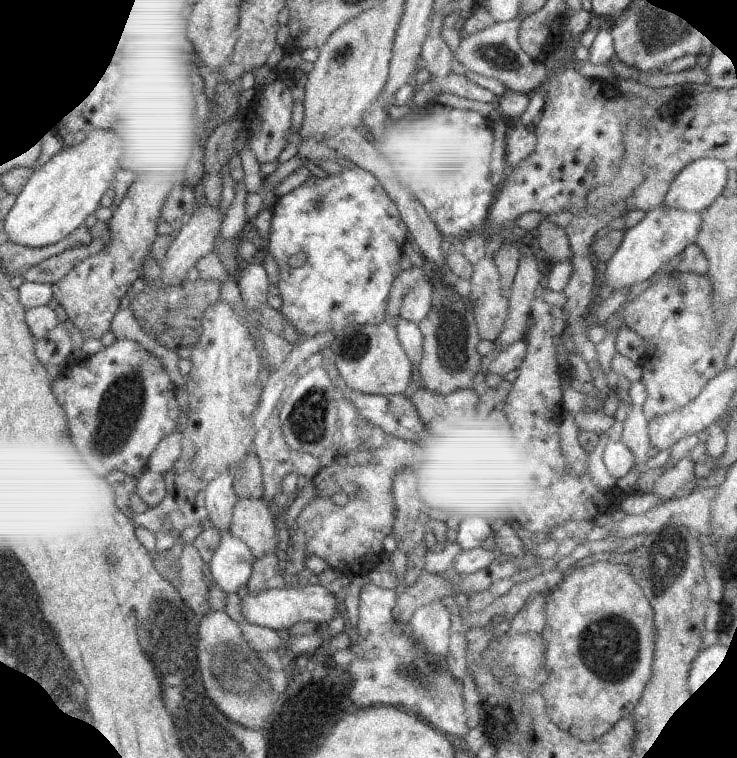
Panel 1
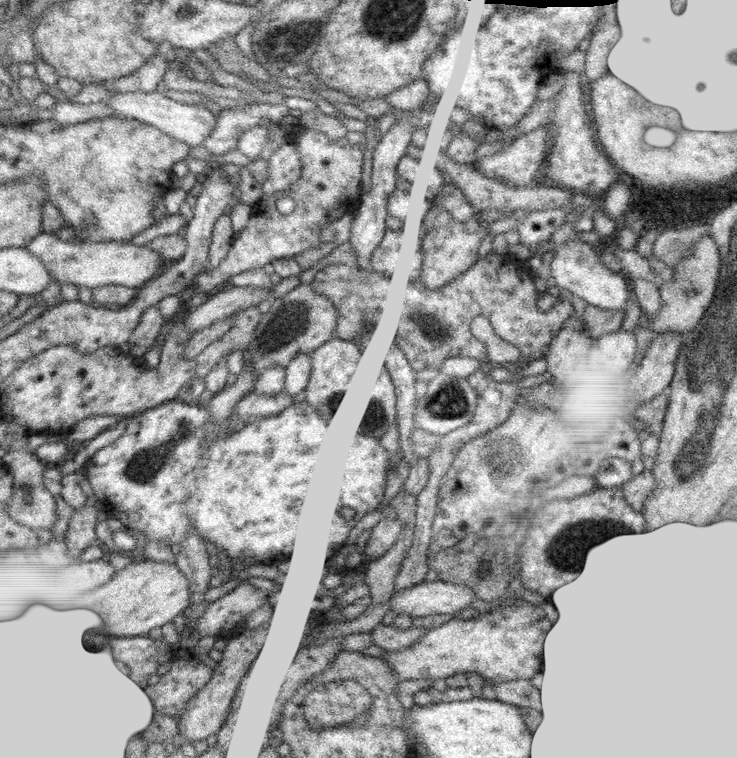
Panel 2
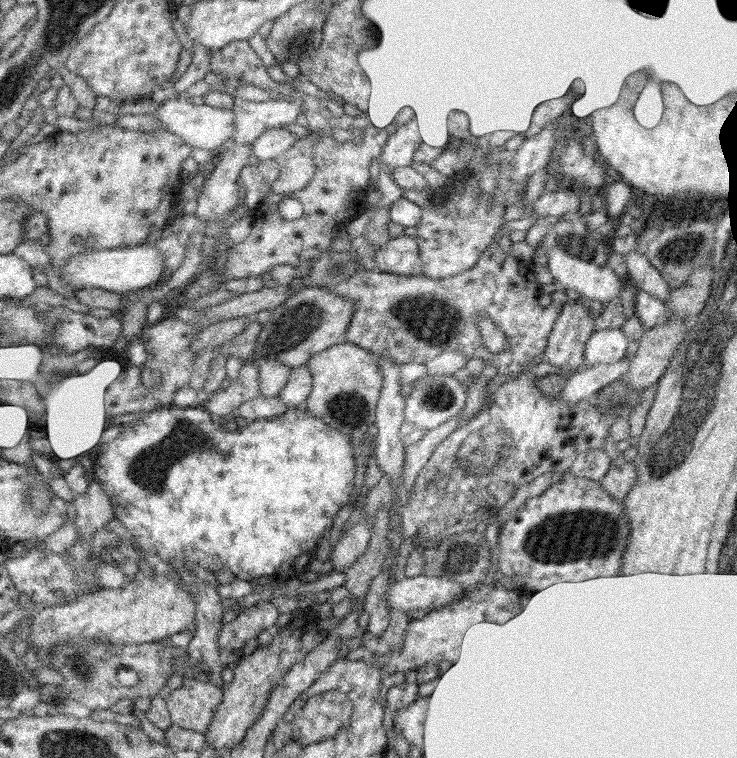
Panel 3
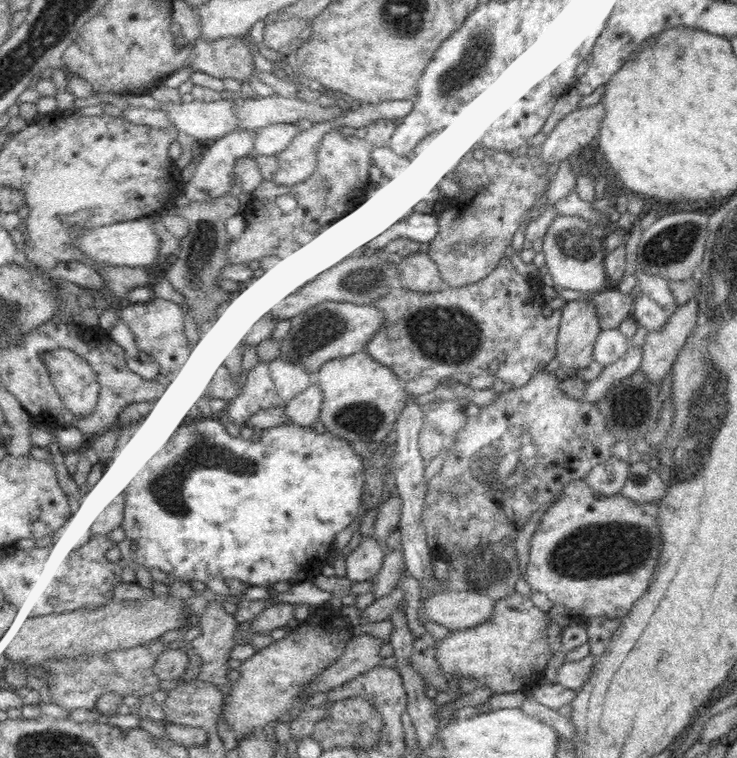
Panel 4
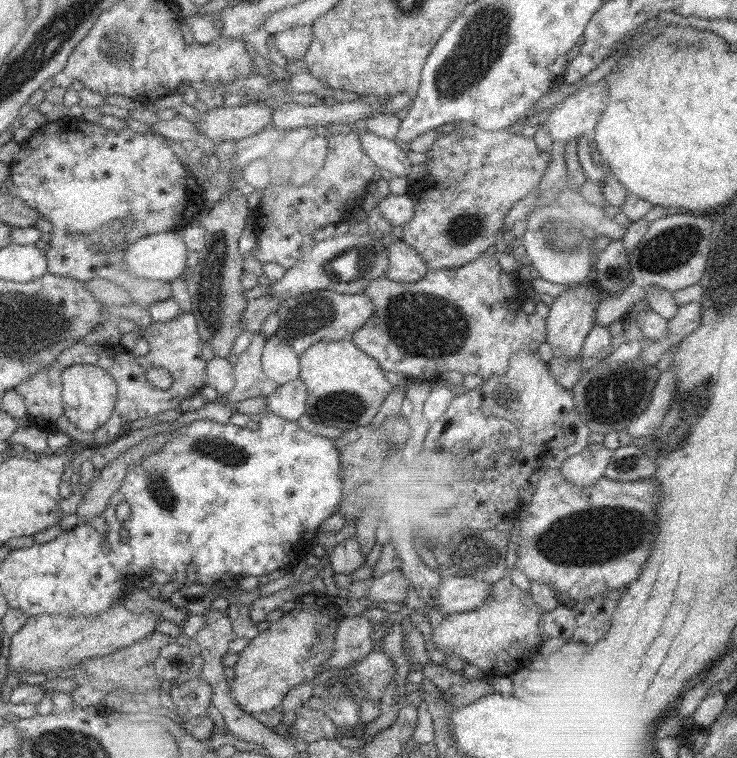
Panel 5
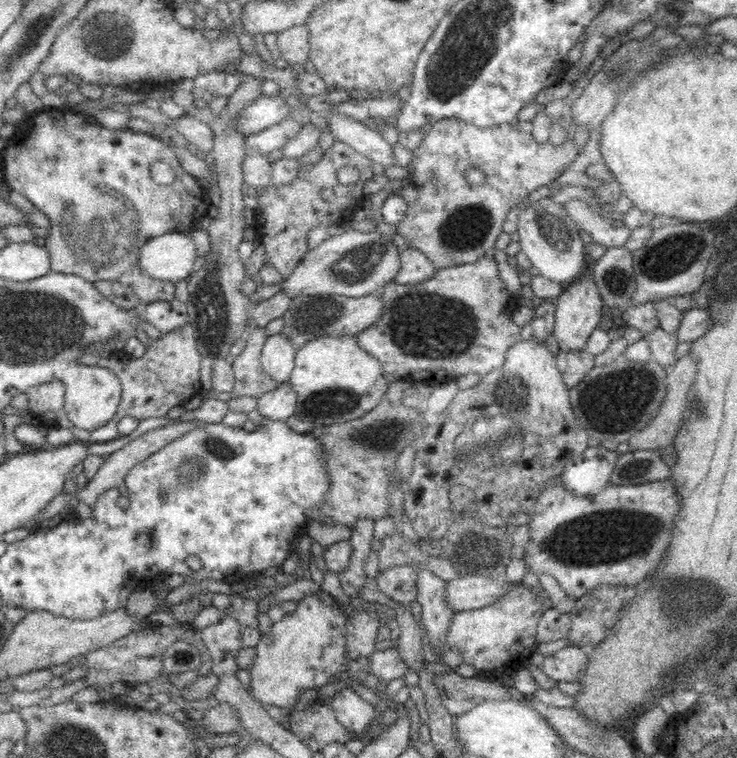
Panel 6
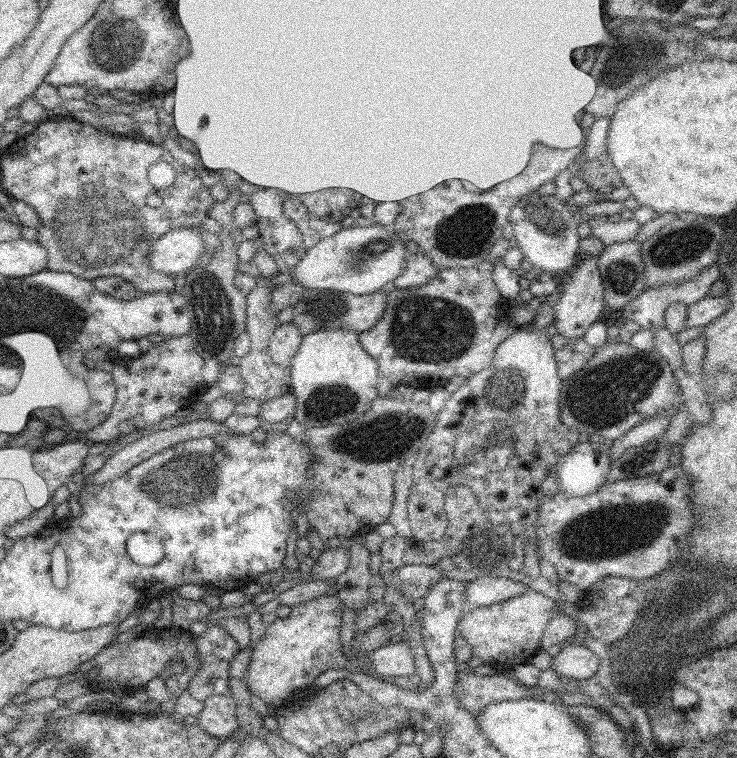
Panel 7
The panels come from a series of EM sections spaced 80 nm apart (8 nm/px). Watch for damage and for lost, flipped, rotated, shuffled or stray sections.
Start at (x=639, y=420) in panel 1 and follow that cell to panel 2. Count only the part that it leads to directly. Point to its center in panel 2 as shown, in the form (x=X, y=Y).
(x=233, y=122)

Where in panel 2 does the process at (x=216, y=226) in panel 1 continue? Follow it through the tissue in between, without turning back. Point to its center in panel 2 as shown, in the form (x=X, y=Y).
(x=438, y=596)

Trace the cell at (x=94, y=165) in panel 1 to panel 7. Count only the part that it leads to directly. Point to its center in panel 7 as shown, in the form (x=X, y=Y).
(x=538, y=734)

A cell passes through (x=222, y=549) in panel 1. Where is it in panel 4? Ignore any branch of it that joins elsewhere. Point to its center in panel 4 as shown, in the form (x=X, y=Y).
(x=611, y=345)

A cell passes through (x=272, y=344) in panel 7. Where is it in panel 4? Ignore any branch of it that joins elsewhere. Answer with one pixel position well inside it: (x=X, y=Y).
(x=290, y=379)

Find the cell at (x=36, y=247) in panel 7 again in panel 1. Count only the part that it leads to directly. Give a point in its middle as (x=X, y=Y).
(x=693, y=189)

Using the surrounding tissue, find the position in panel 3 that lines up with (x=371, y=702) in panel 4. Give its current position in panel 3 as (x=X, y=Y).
(x=348, y=693)

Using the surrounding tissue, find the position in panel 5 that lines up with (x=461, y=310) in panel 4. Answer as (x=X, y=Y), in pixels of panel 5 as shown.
(x=441, y=299)

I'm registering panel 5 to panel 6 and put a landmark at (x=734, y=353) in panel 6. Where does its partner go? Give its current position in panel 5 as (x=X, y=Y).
(x=734, y=344)

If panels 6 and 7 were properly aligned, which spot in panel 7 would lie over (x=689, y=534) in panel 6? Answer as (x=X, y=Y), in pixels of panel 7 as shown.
(x=687, y=529)

